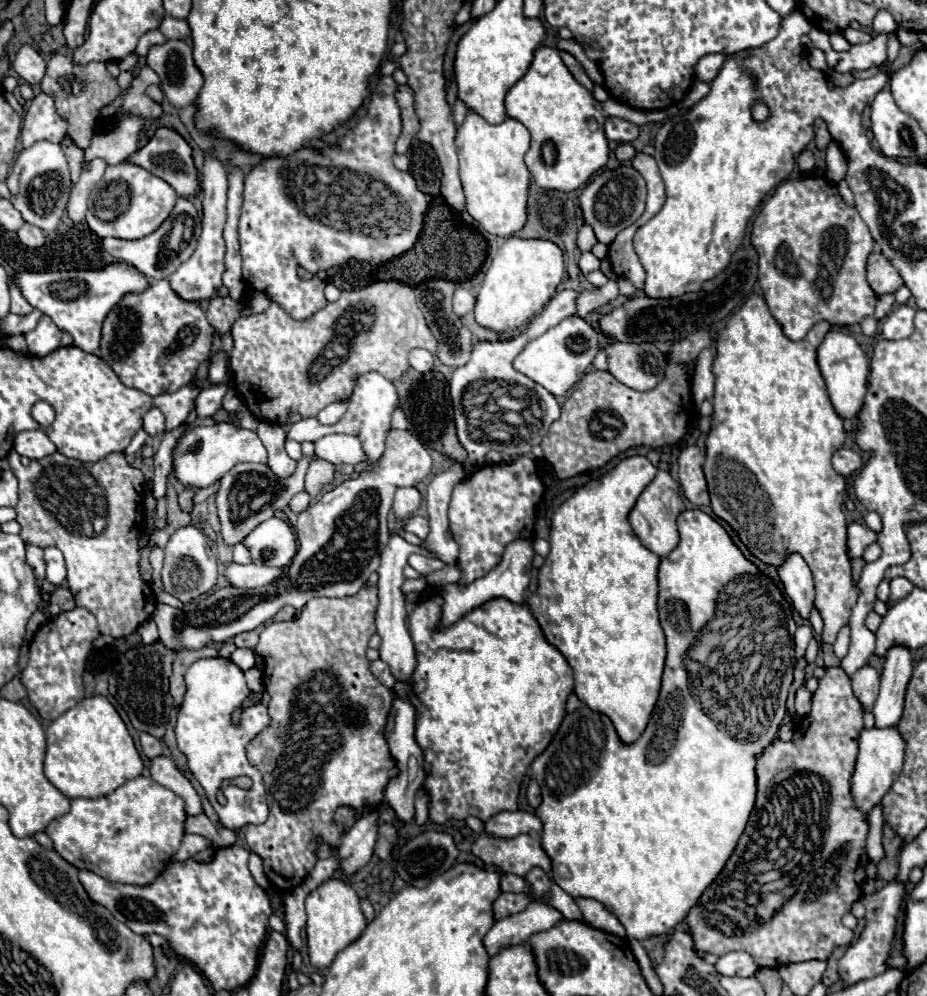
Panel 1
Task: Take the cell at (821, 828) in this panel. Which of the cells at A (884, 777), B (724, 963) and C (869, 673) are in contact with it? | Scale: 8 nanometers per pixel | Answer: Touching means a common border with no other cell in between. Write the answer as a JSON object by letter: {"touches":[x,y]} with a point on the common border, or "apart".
{"A":{"touches":[852,775]},"B":{"touches":[744,952]},"C":{"touches":[854,694]}}

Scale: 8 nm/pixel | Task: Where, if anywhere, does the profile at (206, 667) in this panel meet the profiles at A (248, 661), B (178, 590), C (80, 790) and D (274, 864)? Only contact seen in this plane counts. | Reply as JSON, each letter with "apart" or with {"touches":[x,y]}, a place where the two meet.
{"A":{"touches":[236,665]},"B":"apart","C":"apart","D":{"touches":[259,771]}}

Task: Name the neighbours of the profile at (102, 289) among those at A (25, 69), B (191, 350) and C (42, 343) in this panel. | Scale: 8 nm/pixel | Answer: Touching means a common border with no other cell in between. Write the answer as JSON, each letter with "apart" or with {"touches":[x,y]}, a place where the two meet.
{"A":"apart","B":{"touches":[113,308]},"C":{"touches":[53,321]}}

